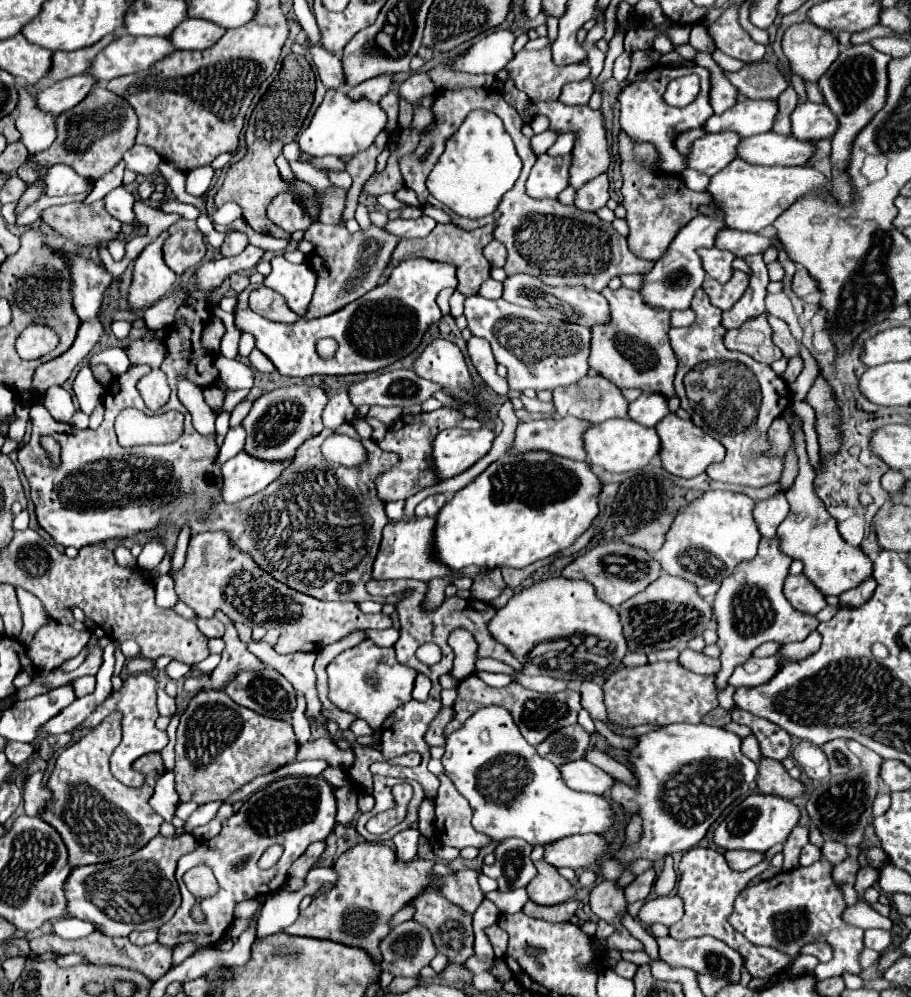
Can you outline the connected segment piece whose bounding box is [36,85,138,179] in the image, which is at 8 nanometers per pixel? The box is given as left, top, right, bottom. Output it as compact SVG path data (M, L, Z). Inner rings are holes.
M96 85L96 89L92 89L92 93L88 93L88 97L80 101L80 105L76 105L76 109L56 117L56 131L58 137L52 147L36 153L36 159L46 165L66 163L76 169L78 175L86 179L98 179L100 175L110 171L134 145L138 133L138 117L132 105L124 101L124 97Z

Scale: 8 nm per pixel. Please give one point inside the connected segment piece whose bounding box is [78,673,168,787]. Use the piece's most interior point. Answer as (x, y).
(137, 699)

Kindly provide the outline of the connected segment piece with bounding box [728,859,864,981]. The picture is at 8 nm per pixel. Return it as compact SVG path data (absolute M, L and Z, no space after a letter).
M820 859L810 867L796 867L792 871L782 871L776 877L748 885L742 889L734 901L734 911L728 923L740 931L754 945L768 945L784 951L788 955L798 955L802 945L824 941L832 947L834 959L830 963L820 963L816 967L816 977L828 979L842 973L860 973L860 953L864 949L864 931L842 921L842 911L846 909L844 893L832 877L834 865Z

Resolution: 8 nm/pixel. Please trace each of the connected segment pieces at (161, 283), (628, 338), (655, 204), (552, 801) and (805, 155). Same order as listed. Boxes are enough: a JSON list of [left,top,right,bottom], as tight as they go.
[[128,233,176,313],[590,289,676,397],[620,133,712,261],[442,705,612,845],[736,131,814,167]]

